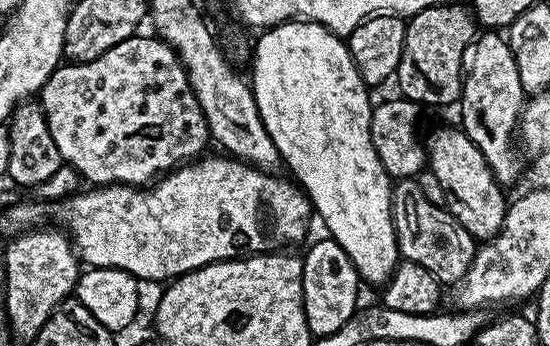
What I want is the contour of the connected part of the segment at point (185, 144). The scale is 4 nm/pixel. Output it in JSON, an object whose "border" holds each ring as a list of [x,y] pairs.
{"border":[[[138,33],[132,35],[127,41],[119,41],[119,45],[115,45],[115,49],[107,49],[107,53],[103,53],[103,57],[95,57],[95,61],[90,63],[66,62],[58,67],[55,73],[51,73],[51,77],[40,89],[39,102],[45,114],[47,125],[51,129],[51,137],[55,137],[55,145],[59,149],[62,160],[72,166],[82,180],[90,179],[90,184],[112,185],[114,183],[124,183],[131,187],[149,185],[158,177],[196,160],[206,150],[204,147],[210,146],[209,126],[205,120],[203,109],[189,84],[189,78],[185,72],[185,66],[181,64],[181,58],[161,38],[152,38],[148,39],[144,33]]]}

